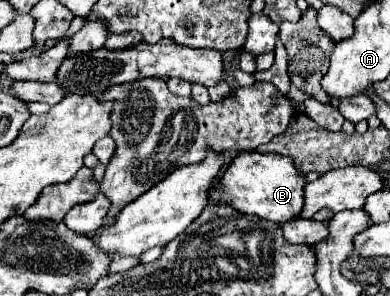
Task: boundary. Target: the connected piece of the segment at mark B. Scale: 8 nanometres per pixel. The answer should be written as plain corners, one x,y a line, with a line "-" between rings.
245,152
245,154
239,154
225,170
223,178
209,192
209,200
221,200
245,214
253,214
263,220
285,224
301,216
303,204
305,204
305,198
303,198
305,184
307,184
305,174
295,168
291,158
279,156
279,154

